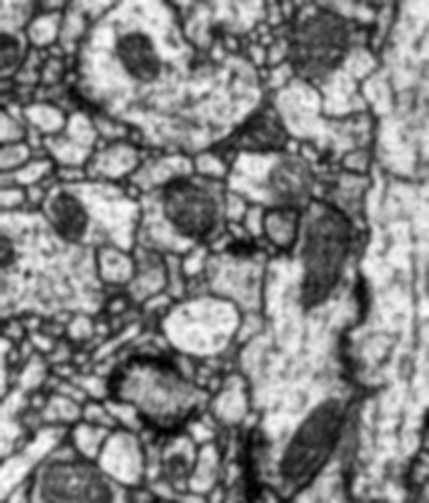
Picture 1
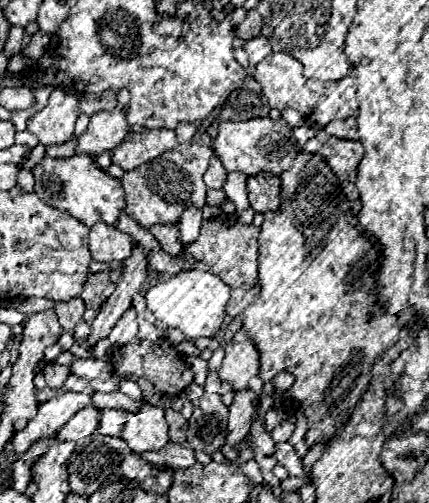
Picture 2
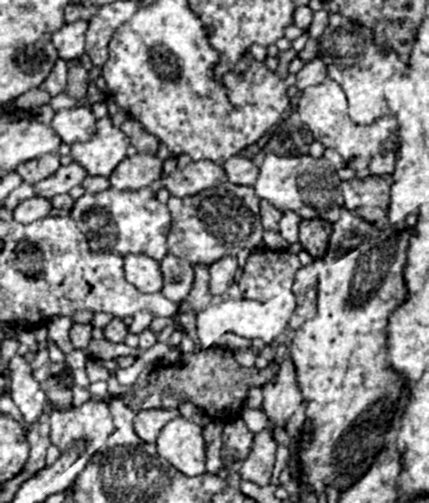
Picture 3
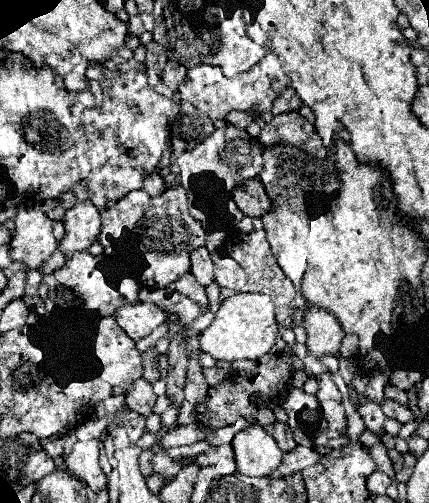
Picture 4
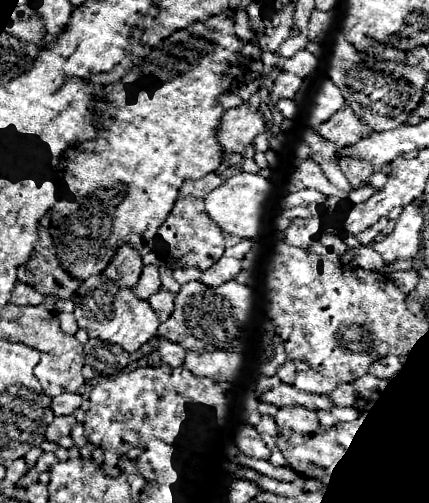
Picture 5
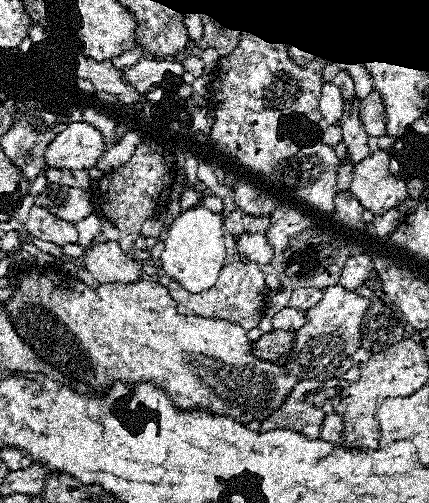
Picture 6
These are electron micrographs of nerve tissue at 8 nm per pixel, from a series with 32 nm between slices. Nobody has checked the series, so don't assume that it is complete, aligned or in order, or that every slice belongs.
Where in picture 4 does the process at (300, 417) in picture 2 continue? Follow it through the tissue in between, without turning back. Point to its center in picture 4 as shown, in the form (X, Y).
(400, 396)

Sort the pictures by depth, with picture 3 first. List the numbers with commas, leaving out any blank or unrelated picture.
3, 6, 1, 5, 4, 2

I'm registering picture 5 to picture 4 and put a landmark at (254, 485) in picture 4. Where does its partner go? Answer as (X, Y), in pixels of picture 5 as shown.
(347, 83)

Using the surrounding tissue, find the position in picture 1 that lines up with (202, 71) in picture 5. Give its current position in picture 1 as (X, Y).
(286, 435)

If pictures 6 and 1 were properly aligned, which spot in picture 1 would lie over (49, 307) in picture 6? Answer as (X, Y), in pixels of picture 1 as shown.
(279, 460)

